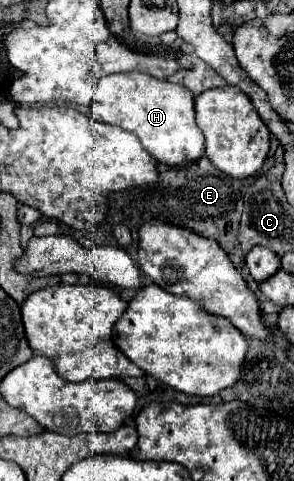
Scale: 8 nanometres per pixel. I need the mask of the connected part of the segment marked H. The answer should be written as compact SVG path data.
M138 71L114 73L110 77L102 77L96 85L90 109L100 121L136 133L146 151L160 163L178 167L204 155L204 135L194 117L194 95L182 85Z

